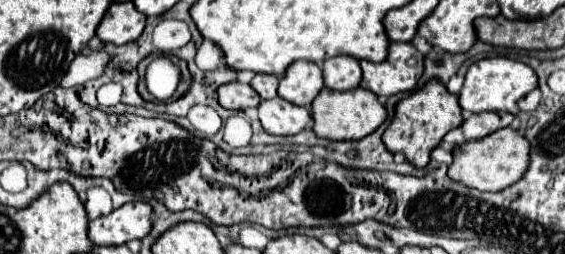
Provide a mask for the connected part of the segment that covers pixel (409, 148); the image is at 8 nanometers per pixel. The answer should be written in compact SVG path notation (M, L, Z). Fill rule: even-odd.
M429 81L423 89L403 97L395 107L395 119L383 133L383 143L391 153L403 153L405 159L417 169L425 169L431 159L431 151L443 141L443 137L459 127L461 121L461 105L455 95L451 95L445 85L439 81Z

